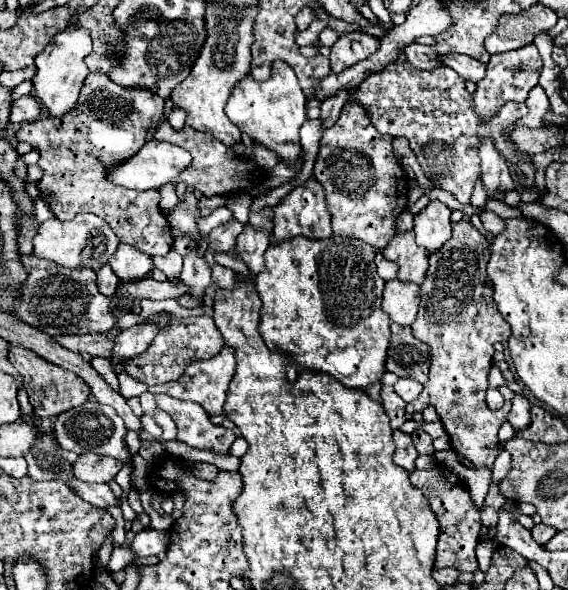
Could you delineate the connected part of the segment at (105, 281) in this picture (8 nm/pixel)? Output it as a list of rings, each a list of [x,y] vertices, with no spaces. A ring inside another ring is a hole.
[[[103,265],[99,271],[97,271],[97,285],[99,285],[99,291],[103,295],[113,295],[119,287],[119,277],[111,271],[109,265]]]

